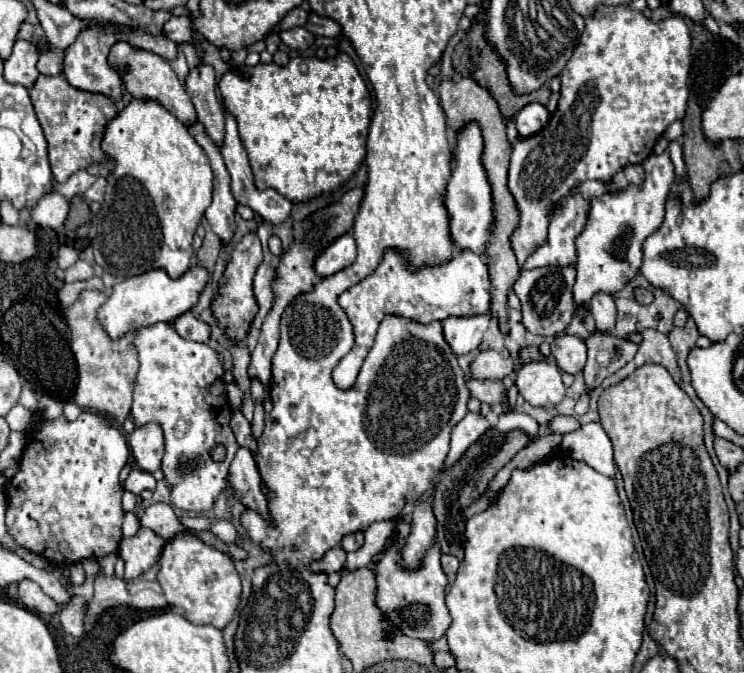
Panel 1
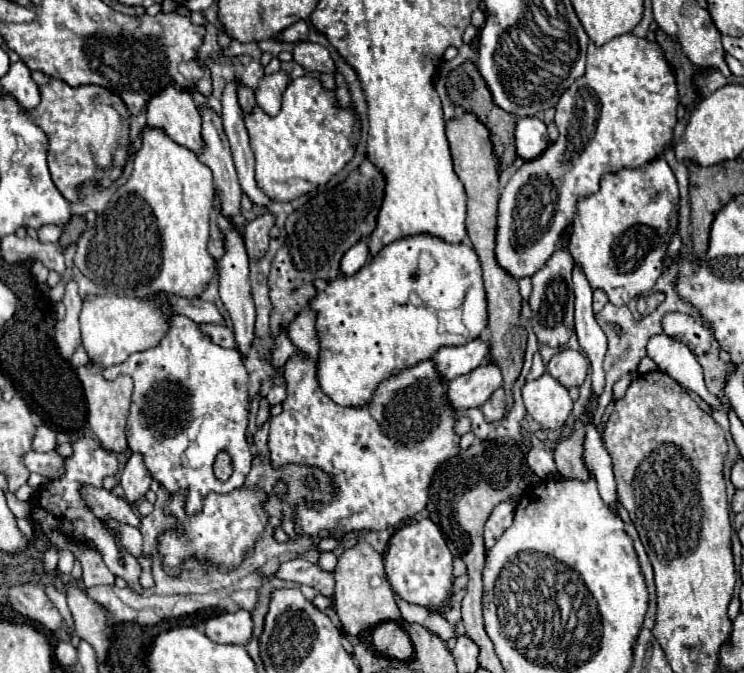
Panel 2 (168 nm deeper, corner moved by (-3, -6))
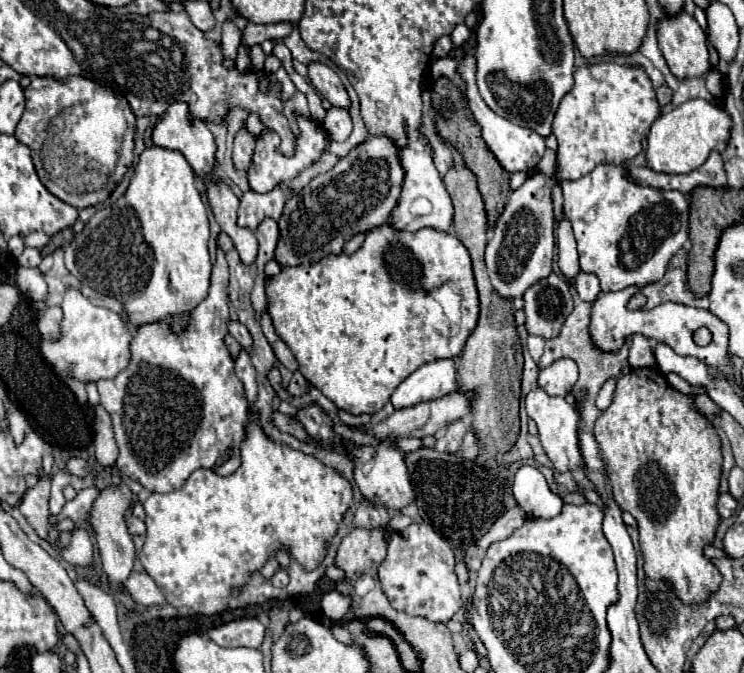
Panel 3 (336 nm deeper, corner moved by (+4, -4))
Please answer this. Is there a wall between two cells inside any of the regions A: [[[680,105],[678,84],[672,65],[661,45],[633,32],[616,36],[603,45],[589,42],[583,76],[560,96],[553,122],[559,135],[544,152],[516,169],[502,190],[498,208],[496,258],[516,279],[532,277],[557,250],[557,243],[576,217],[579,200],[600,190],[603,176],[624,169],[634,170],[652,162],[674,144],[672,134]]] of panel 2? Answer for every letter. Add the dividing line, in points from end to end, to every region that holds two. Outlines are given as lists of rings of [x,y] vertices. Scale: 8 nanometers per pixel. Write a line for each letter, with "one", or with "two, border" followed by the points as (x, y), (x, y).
A: one

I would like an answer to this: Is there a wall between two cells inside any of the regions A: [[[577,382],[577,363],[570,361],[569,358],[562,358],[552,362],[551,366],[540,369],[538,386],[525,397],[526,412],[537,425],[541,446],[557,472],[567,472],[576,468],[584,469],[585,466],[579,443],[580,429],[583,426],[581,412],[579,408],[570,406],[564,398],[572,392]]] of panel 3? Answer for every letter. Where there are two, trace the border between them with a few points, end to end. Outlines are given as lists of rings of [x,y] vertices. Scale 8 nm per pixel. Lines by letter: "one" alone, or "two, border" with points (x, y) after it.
A: two, border (538, 384), (550, 395), (563, 397)

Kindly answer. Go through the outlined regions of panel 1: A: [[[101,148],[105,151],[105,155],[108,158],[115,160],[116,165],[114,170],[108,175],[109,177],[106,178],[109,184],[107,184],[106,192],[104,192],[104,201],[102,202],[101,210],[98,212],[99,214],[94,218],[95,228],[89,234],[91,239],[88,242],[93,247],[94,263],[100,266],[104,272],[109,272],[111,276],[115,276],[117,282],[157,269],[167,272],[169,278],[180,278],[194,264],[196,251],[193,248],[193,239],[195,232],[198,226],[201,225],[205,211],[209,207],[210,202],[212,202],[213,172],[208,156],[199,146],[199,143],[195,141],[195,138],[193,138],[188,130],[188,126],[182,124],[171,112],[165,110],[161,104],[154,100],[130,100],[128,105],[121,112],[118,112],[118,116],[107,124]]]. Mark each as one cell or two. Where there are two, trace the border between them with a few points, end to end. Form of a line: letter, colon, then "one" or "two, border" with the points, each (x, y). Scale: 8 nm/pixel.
A: one

